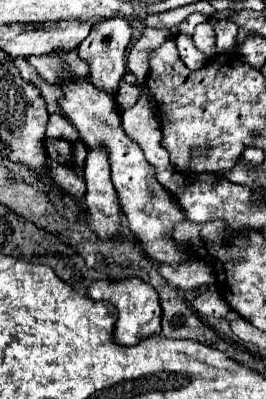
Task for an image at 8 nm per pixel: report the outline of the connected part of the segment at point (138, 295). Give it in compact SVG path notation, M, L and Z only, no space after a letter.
M123 279L123 281L95 281L89 285L87 295L93 301L107 301L117 311L117 321L113 329L113 341L119 345L137 345L141 339L157 335L161 331L161 307L155 295L155 289L149 283L139 279Z

